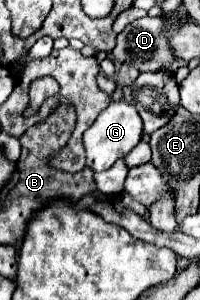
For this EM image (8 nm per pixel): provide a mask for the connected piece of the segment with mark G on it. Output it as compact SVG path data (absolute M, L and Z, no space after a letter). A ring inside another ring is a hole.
M113 100L99 114L95 124L89 126L83 134L87 166L93 172L103 172L103 170L111 168L115 160L123 158L125 154L129 154L129 150L133 150L133 146L137 146L137 142L141 140L141 134L143 134L143 126L141 126L141 116L137 114L137 110L133 110L133 106L129 106L129 102L125 102L125 100Z

